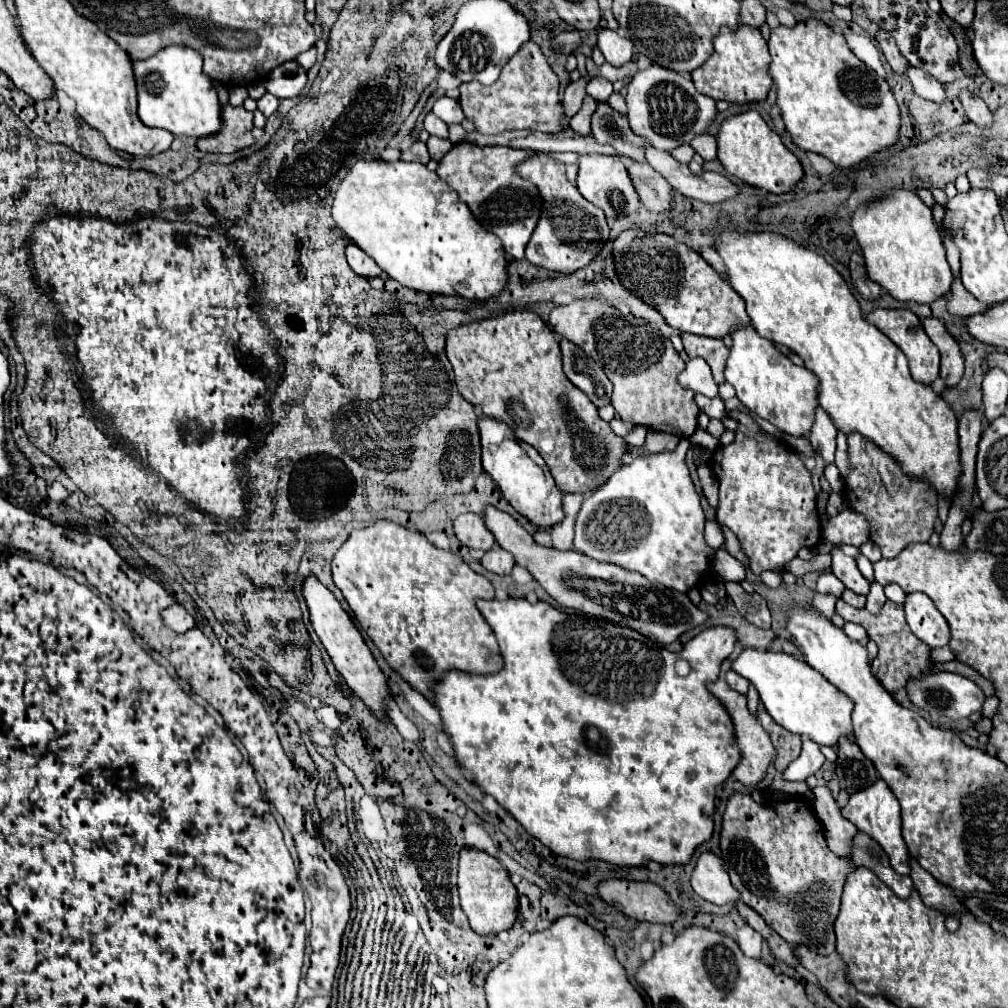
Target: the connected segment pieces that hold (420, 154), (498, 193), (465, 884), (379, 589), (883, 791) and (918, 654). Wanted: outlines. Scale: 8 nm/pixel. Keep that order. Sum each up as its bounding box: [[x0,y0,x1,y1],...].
[[401,142,431,164],[437,142,541,260],[457,848,517,934],[331,520,501,700],[843,780,909,874],[837,600,935,700]]

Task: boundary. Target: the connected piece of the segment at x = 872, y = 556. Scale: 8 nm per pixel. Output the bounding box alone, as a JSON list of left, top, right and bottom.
[860,540,882,563]

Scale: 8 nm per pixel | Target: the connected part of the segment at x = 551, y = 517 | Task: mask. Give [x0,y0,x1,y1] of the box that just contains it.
[479,416,563,526]

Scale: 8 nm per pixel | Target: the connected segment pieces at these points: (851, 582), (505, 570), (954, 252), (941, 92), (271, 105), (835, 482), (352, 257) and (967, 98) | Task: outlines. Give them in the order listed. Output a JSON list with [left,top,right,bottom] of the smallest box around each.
[[831,546,869,594],[481,544,515,576],[943,234,959,278],[907,68,947,104],[257,94,279,118],[825,464,844,493],[345,244,383,278],[959,90,991,128]]

